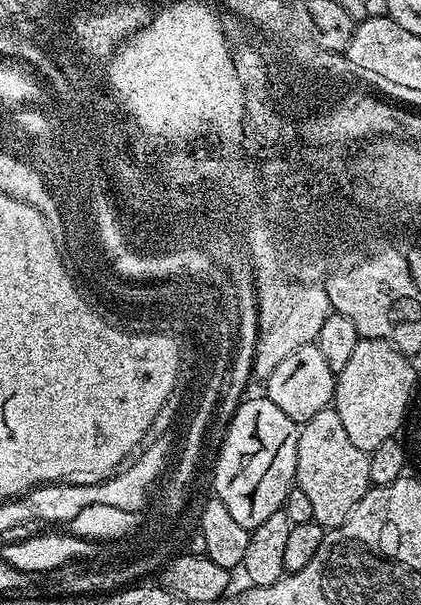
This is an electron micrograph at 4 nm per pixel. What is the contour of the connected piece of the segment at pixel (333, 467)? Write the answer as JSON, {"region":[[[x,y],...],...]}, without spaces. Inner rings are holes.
{"region":[[[331,405],[320,409],[307,423],[298,428],[298,444],[296,445],[296,486],[304,489],[310,499],[314,522],[321,527],[331,528],[344,525],[346,518],[360,505],[364,493],[372,484],[368,465],[370,456],[367,452],[356,449],[344,430],[340,421],[340,413]]]}

